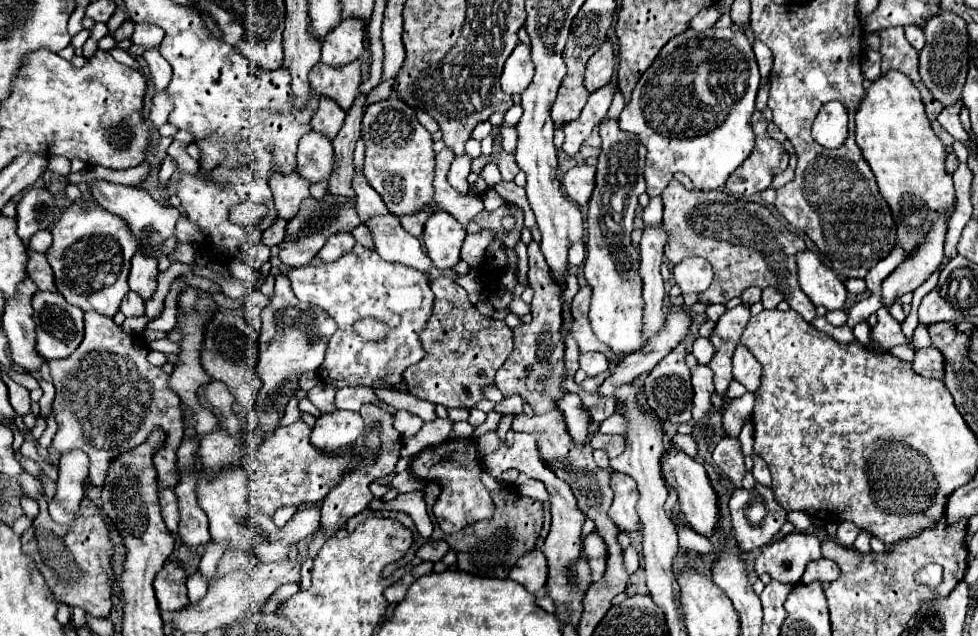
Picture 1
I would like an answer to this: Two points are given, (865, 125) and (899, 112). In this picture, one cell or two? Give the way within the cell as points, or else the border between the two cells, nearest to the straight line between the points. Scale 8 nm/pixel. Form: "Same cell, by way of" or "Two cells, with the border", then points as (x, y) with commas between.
Same cell, by way of (881, 120)

